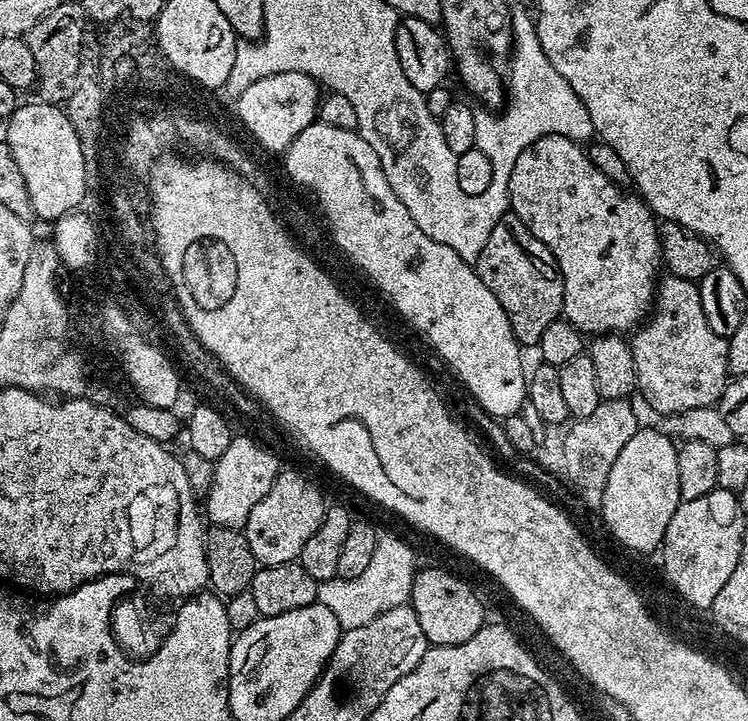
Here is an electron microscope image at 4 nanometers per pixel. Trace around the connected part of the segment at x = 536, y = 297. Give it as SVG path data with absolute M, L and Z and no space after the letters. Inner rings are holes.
M505 214L494 230L490 230L490 238L486 238L486 246L480 248L474 267L486 290L490 290L490 294L498 298L498 306L506 310L514 338L522 346L539 345L546 326L561 319L564 311L564 280L554 254L530 234L517 216Z

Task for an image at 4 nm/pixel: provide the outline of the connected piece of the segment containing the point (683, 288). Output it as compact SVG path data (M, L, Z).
M671 274L665 277L654 289L654 311L635 329L636 337L631 337L630 340L636 367L636 387L639 395L642 394L648 399L649 406L656 412L664 412L663 414L713 407L730 379L728 341L725 337L714 334L714 330L710 330L706 314L702 314L699 283Z

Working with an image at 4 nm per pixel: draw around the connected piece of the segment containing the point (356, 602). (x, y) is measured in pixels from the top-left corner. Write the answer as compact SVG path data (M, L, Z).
M380 534L367 566L354 576L319 581L316 599L334 610L334 618L338 618L341 629L357 628L373 620L379 612L409 603L417 571L416 556L407 542L396 536Z

